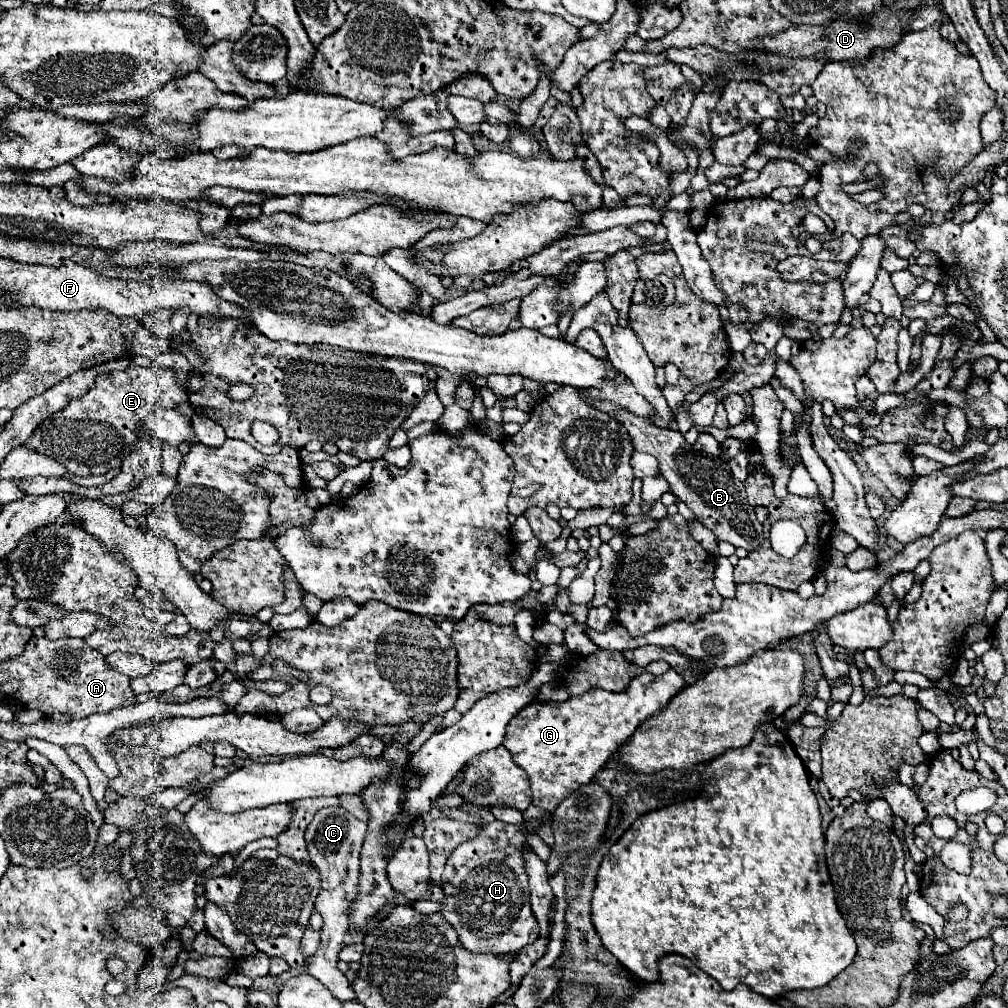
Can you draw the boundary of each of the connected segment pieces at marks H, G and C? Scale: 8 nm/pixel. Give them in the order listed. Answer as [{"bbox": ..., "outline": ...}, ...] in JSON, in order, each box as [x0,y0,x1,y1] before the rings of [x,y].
[{"bbox":[440,821,538,953],"outline":[[[502,821],[488,823],[482,833],[452,851],[442,889],[446,903],[440,909],[444,919],[460,931],[460,943],[476,953],[516,953],[538,939],[538,921],[528,899],[528,877],[520,849],[526,847],[524,833]]]},{"bbox":[502,669,684,813],"outline":[[[674,669],[664,675],[644,671],[636,675],[622,693],[592,689],[562,703],[534,701],[526,705],[508,723],[502,745],[512,753],[514,763],[528,773],[532,803],[554,813],[568,795],[592,781],[592,777],[610,761],[616,747],[634,733],[638,723],[664,709],[668,699],[684,689],[684,685],[684,677]]]},{"bbox":[306,807,368,1001],"outline":[[[324,807],[314,815],[312,823],[306,829],[306,845],[308,845],[310,861],[318,867],[322,875],[322,891],[316,899],[316,911],[324,919],[324,927],[320,931],[320,937],[322,937],[320,947],[308,961],[306,973],[316,977],[320,983],[324,983],[330,989],[330,993],[338,997],[340,1001],[356,999],[348,979],[344,977],[344,973],[340,973],[336,963],[338,963],[338,953],[342,949],[344,935],[348,933],[346,911],[348,911],[350,901],[356,897],[358,871],[360,871],[360,849],[366,837],[366,827],[368,827],[366,821],[356,819],[342,807]]]}]

